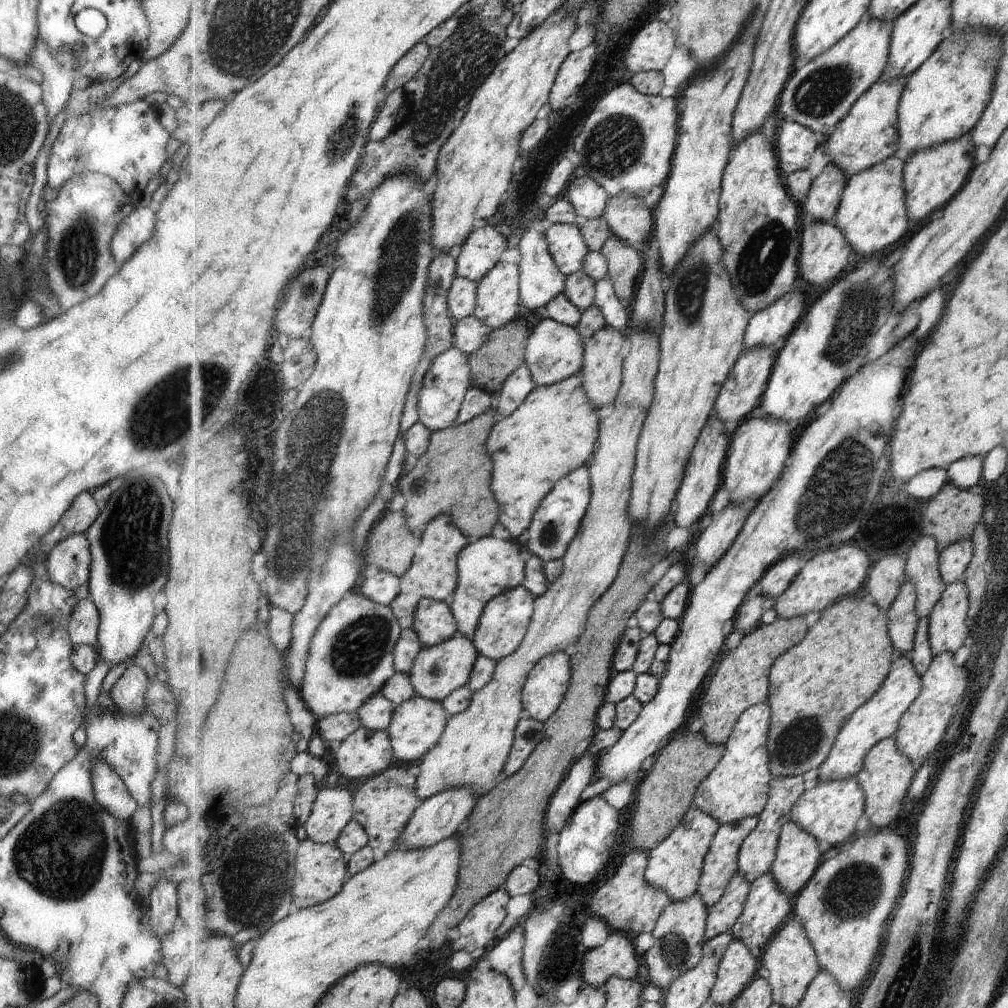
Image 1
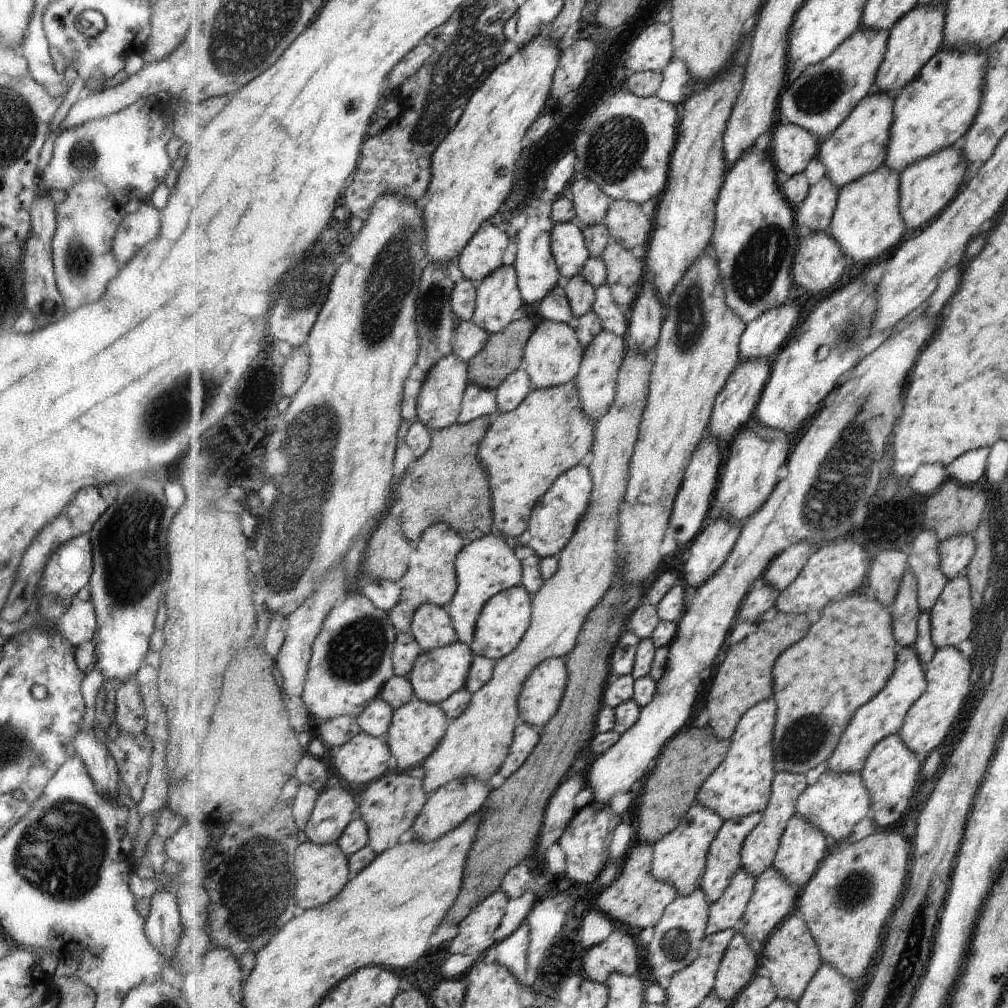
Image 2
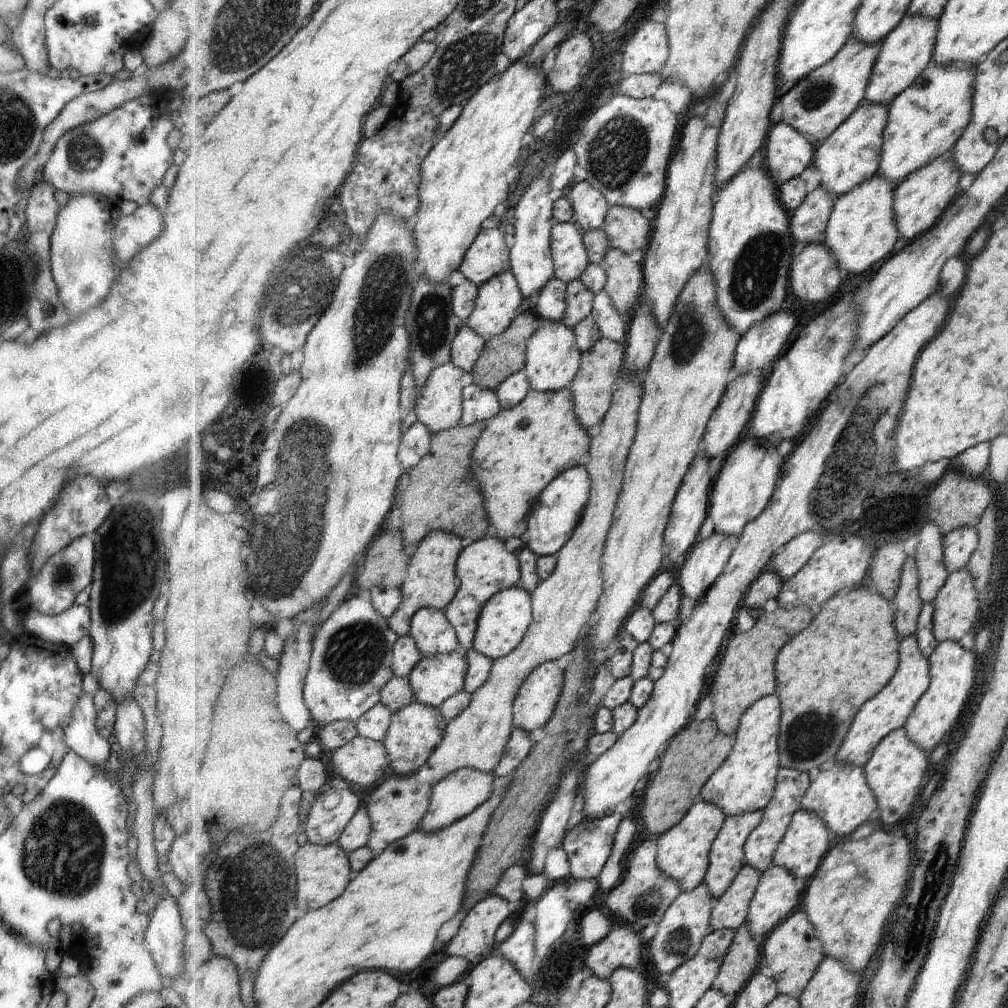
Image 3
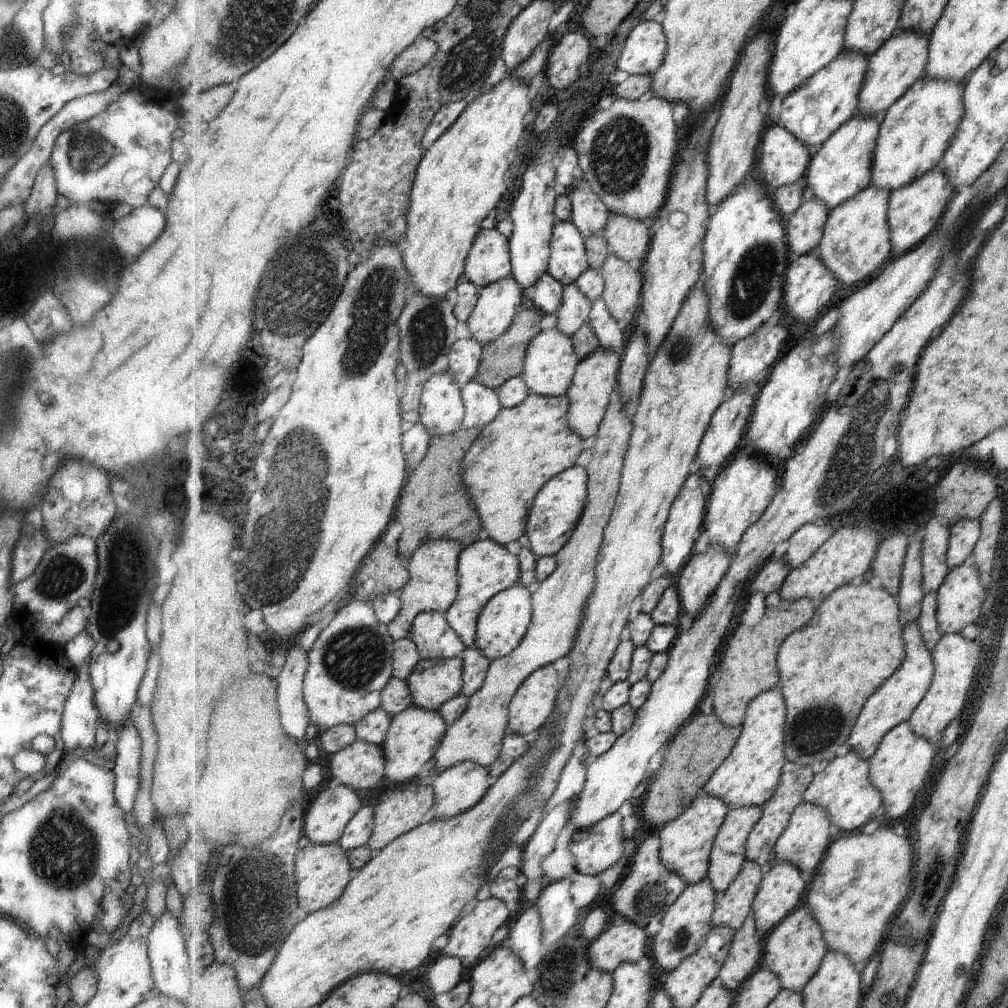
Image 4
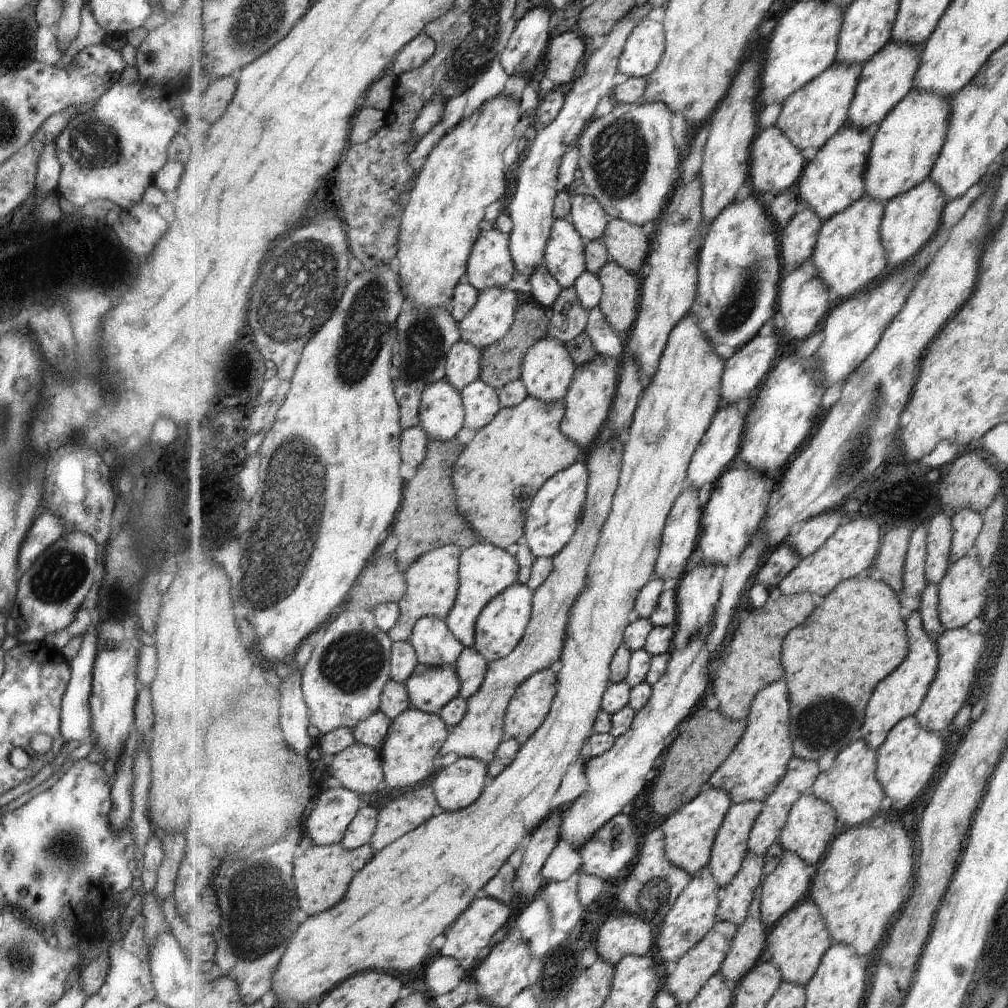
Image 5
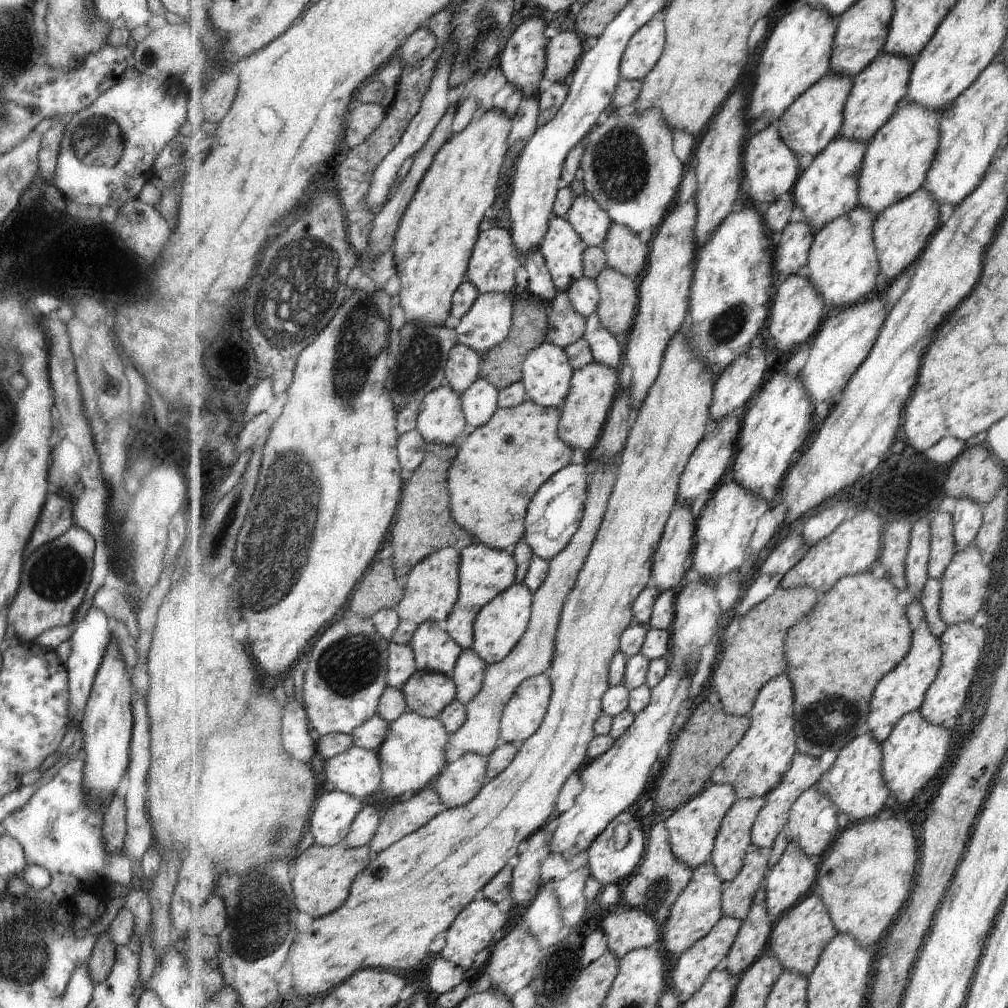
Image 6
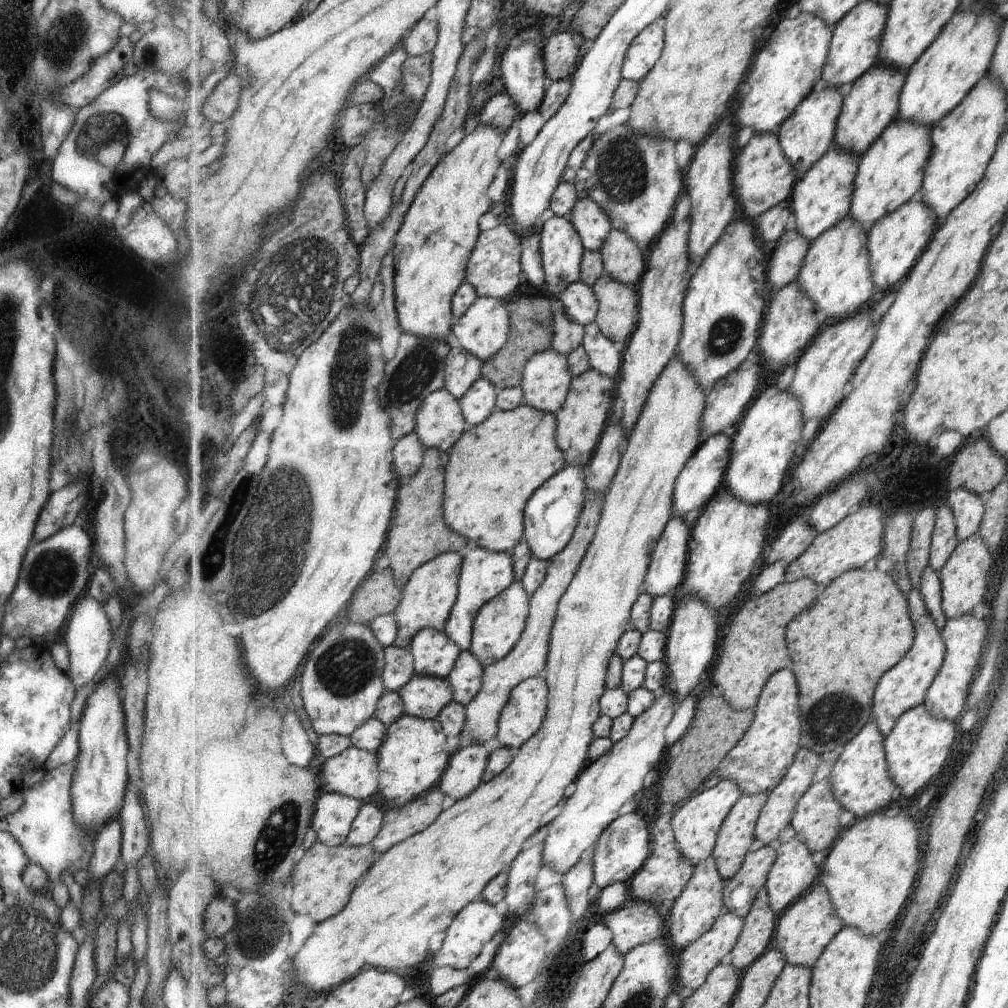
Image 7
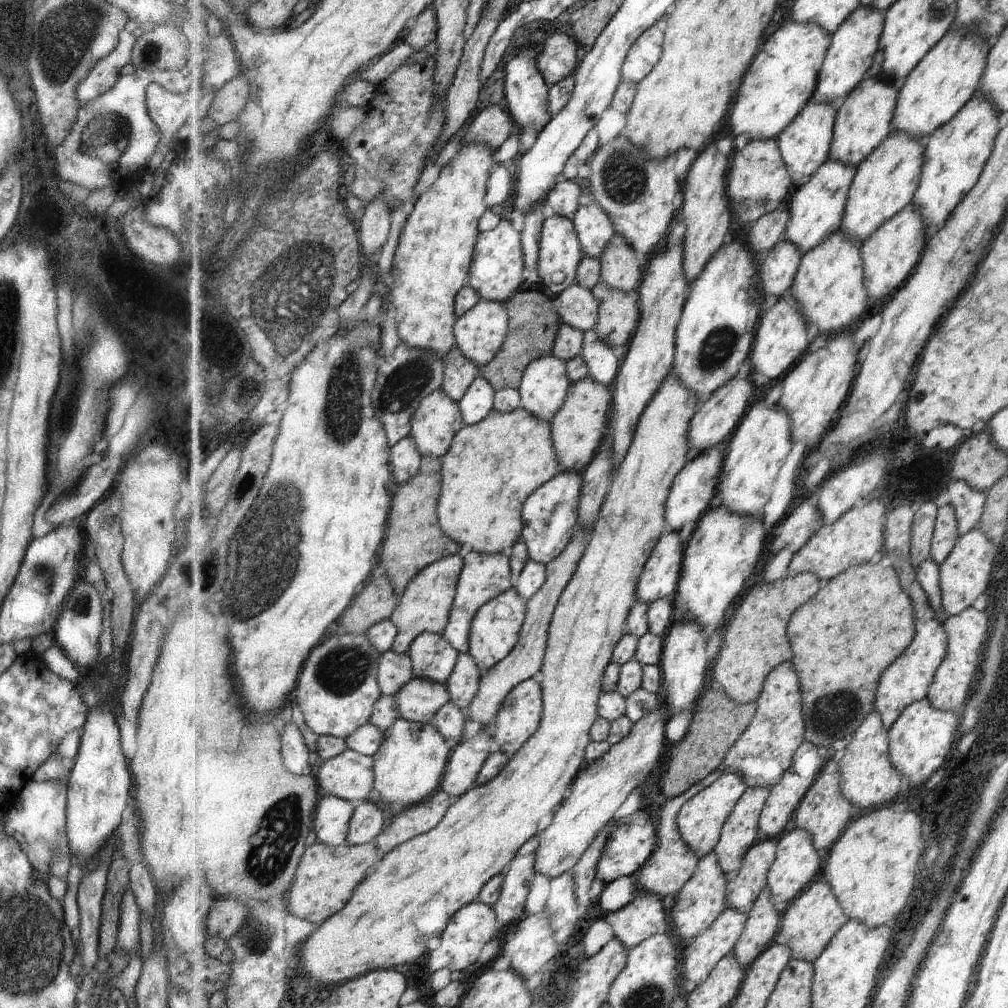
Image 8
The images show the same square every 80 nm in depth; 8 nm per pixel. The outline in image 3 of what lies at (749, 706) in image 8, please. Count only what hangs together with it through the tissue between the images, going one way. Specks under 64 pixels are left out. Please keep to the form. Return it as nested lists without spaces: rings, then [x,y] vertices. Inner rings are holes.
[[[713,720],[693,721],[672,738],[666,753],[659,758],[660,766],[643,785],[645,826],[654,838],[676,827],[700,799],[705,783],[719,770],[736,745],[736,734],[725,734]]]

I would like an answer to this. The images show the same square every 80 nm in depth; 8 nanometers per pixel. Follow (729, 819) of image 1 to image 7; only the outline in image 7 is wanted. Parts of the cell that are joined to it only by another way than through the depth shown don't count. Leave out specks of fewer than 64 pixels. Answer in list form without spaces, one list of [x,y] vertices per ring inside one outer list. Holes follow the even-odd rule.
[[[789,668],[777,671],[762,690],[760,701],[754,708],[755,720],[745,736],[732,752],[725,757],[715,774],[731,779],[741,786],[744,795],[769,793],[781,784],[790,766],[802,748],[800,714],[800,688],[797,677]]]

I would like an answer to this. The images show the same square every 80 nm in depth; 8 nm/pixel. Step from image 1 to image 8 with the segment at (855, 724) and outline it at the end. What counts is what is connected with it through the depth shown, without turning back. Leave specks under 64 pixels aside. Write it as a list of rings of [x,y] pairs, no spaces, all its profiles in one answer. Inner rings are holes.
[[[917,581],[907,589],[907,593],[912,598],[916,614],[916,637],[912,645],[885,670],[880,678],[874,705],[888,731],[900,720],[901,714],[909,705],[928,698],[929,687],[936,681],[937,669],[948,656],[948,634],[944,624],[936,619],[936,610],[930,605],[928,594]]]

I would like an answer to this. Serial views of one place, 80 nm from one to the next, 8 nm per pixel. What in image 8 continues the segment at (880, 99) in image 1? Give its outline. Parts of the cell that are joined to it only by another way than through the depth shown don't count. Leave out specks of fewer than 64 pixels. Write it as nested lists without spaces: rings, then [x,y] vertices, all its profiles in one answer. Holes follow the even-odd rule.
[[[829,158],[804,185],[795,187],[787,205],[791,212],[791,220],[786,230],[786,238],[795,243],[802,254],[813,250],[831,233],[842,228],[849,191],[857,171],[858,167],[855,165]]]

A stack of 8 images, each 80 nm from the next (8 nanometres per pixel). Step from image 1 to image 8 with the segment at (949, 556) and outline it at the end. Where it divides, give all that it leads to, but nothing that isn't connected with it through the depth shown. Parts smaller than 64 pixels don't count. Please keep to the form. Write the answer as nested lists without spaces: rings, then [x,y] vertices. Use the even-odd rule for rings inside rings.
[[[953,481],[948,485],[949,504],[953,505],[958,516],[958,529],[965,536],[979,528],[984,509],[985,492],[971,488],[965,481]]]

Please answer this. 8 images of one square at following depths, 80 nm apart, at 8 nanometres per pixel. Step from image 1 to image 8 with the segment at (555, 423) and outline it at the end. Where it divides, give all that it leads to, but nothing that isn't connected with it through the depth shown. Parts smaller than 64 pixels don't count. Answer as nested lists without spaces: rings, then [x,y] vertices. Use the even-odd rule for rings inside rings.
[[[523,407],[510,413],[494,410],[485,420],[462,428],[442,462],[445,488],[441,491],[438,508],[440,525],[445,534],[463,547],[469,546],[487,554],[509,551],[523,540],[524,504],[537,489],[564,471],[553,444],[552,423]]]

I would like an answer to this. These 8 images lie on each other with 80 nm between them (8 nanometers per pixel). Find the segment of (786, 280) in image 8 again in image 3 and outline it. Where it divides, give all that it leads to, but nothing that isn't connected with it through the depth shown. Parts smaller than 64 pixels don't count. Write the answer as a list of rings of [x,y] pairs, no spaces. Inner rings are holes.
[[[823,185],[806,196],[803,204],[790,218],[790,229],[798,248],[809,243],[825,242],[828,222],[835,205],[836,198]]]

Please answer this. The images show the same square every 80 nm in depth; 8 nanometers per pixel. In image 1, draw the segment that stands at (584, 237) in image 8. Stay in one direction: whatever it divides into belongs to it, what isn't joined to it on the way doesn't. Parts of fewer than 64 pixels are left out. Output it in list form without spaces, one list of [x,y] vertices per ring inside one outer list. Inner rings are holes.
[[[582,172],[573,176],[565,198],[575,207],[576,213],[588,219],[604,216],[610,194],[596,180]]]

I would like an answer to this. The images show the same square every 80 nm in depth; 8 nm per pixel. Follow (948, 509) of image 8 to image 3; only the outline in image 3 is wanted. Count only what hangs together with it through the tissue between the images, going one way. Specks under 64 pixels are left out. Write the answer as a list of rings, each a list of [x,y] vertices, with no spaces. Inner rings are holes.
[[[933,522],[918,534],[914,558],[920,574],[920,597],[925,603],[933,603],[948,581],[950,572],[944,563],[944,532]]]

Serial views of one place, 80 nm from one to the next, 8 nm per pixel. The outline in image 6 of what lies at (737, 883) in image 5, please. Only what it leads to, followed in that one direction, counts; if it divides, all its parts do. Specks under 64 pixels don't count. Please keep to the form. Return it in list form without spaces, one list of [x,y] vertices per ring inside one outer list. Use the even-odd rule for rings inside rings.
[[[753,848],[745,857],[745,866],[735,880],[726,884],[722,894],[723,916],[739,919],[749,918],[752,902],[769,868],[771,849]]]

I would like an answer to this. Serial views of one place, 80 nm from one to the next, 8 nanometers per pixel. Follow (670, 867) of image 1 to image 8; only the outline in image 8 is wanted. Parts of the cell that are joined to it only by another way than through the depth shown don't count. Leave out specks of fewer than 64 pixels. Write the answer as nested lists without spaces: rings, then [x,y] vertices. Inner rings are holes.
[[[723,773],[711,786],[699,791],[681,809],[677,819],[681,836],[688,844],[688,847],[701,859],[714,852],[720,841],[724,824],[728,821],[729,815],[736,808],[740,798],[744,796],[748,786],[744,778],[735,773]]]

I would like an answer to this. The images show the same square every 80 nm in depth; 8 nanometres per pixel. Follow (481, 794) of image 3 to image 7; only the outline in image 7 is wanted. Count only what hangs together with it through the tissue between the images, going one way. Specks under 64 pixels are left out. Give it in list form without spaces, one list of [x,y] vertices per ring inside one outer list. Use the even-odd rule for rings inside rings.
[[[473,742],[458,749],[453,753],[451,763],[437,789],[456,801],[467,798],[483,784],[483,773],[489,757],[489,750],[481,743]]]

